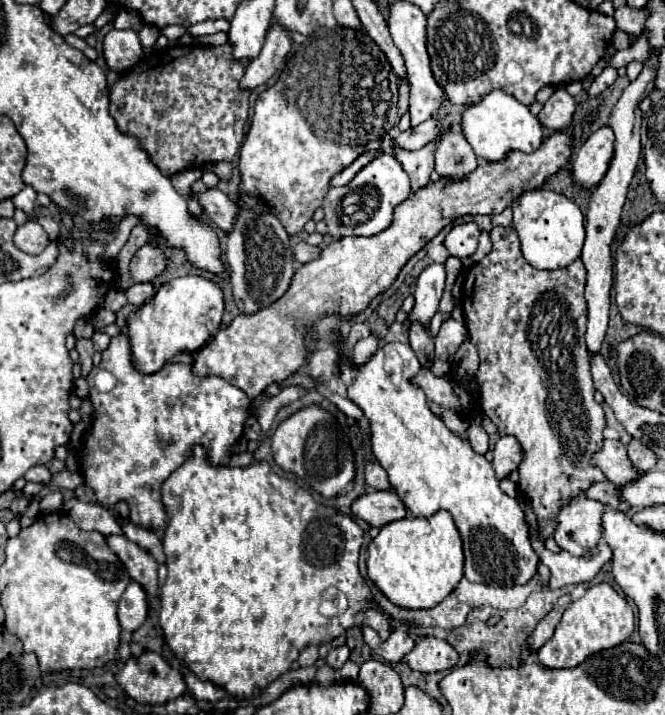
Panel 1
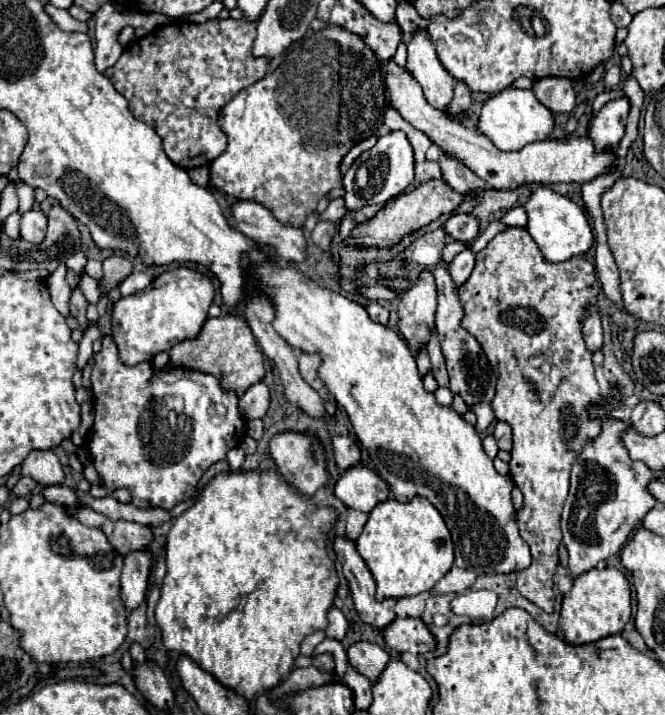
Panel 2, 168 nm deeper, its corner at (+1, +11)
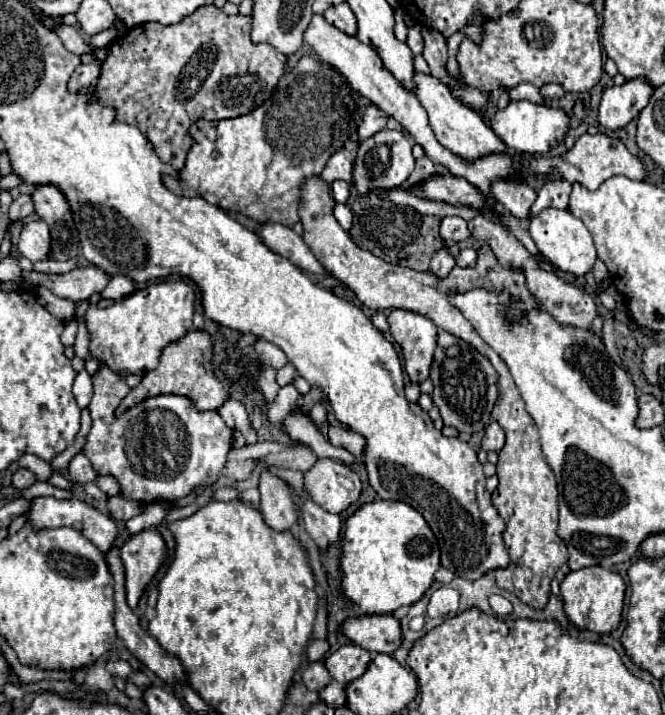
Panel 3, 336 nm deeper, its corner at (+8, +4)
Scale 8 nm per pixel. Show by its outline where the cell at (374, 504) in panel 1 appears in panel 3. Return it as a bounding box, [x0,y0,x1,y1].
[304,459,362,515]

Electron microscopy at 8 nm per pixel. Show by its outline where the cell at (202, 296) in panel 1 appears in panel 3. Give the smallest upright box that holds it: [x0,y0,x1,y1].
[84,279,194,375]

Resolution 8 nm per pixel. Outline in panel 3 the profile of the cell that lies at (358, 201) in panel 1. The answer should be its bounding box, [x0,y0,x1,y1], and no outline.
[352,129,414,197]

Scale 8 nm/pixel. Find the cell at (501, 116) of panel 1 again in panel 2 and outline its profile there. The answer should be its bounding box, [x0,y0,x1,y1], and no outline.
[479,88,555,150]

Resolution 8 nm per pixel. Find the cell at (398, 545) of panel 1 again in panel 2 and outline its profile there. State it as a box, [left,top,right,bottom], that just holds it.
[355,496,453,600]

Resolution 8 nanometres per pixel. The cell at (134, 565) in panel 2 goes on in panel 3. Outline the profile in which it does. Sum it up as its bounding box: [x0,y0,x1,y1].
[120,529,164,609]

